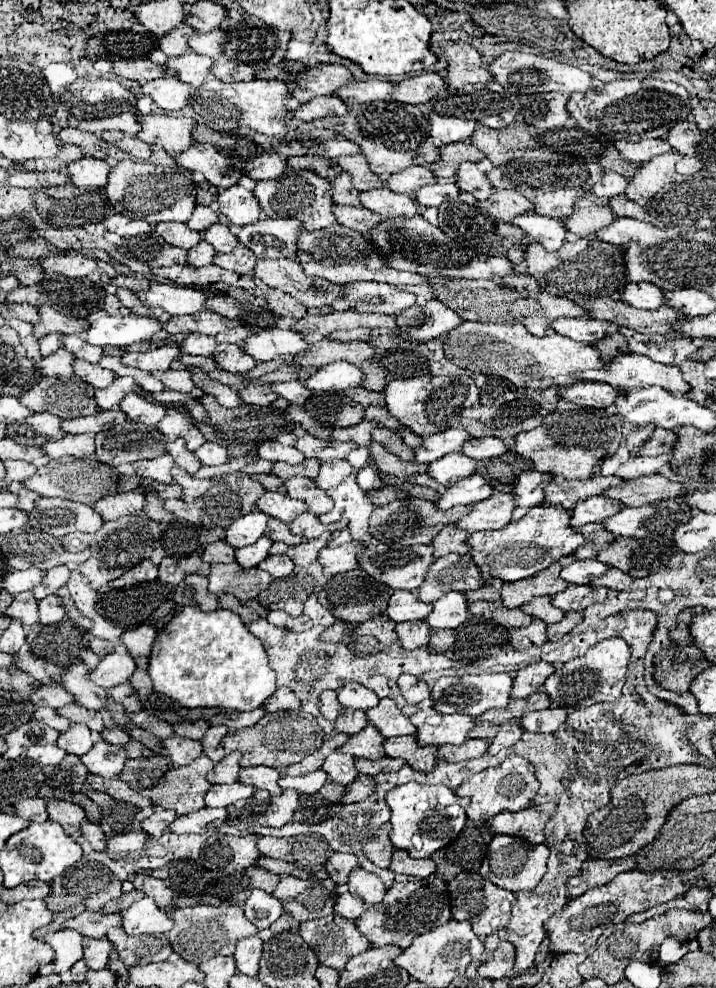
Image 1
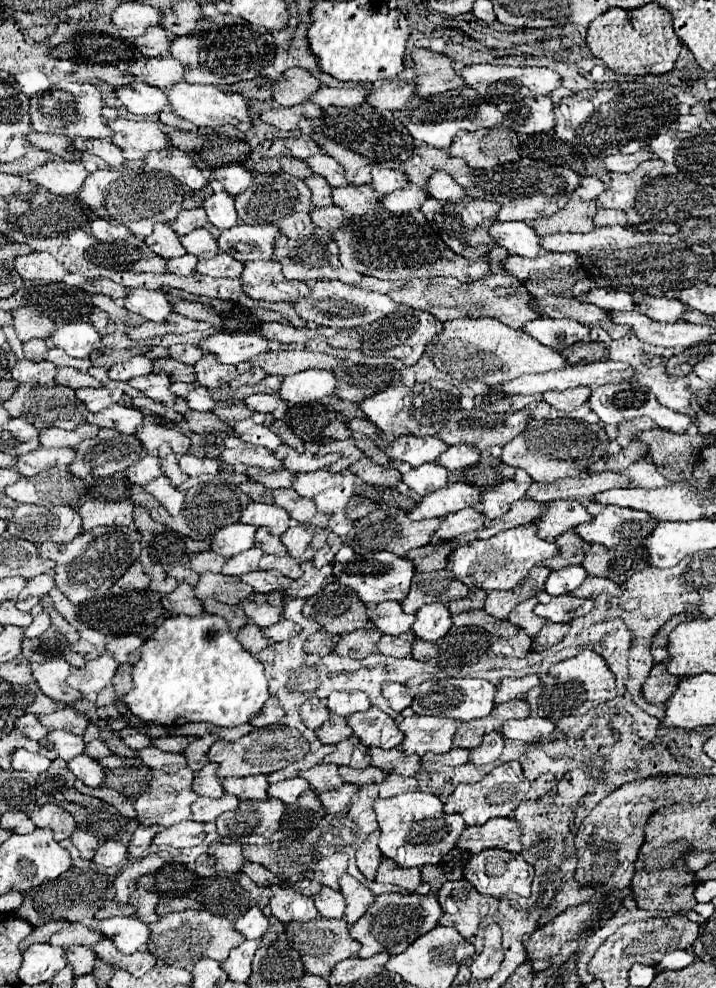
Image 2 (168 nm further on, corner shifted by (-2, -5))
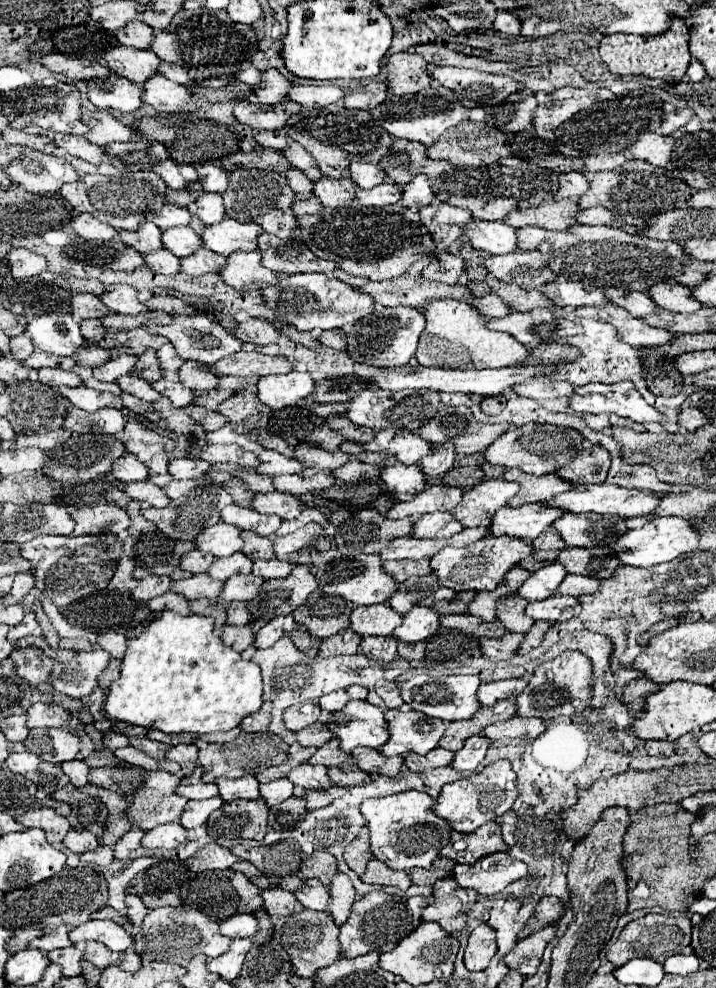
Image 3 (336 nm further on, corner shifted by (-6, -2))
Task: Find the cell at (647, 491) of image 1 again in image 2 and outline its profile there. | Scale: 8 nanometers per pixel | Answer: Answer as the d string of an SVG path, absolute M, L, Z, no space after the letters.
M600 472L600 474L582 474L578 478L564 478L552 484L532 484L528 490L528 498L538 502L550 500L578 500L584 506L596 504L594 496L598 492L606 492L610 488L628 488L630 480L624 474L616 472Z

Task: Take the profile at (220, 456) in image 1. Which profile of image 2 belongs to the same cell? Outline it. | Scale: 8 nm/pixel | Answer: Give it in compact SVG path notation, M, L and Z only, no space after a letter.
M194 454L180 456L180 468L188 476L200 476L204 472L210 472L210 474L218 474L220 472L220 464L214 458L198 458Z

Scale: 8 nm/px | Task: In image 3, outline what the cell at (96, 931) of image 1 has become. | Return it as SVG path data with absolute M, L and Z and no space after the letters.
M60 925L60 927L56 927L56 929L52 929L50 933L34 939L28 947L30 947L30 949L44 951L44 953L54 951L54 949L62 949L62 947L68 947L68 945L72 945L70 939L68 939L68 933L70 933L70 929L68 929L66 925Z

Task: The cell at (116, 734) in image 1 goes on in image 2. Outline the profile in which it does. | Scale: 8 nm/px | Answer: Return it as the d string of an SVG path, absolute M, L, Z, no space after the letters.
M92 740L92 742L88 742L88 744L86 744L86 752L88 752L94 760L100 760L100 758L104 758L104 756L110 754L106 742L102 742L102 740Z

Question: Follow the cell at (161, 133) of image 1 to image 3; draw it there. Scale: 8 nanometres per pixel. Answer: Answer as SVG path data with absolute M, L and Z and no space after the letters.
M94 111L94 113L80 115L80 117L90 127L90 131L84 135L84 139L88 139L94 145L104 147L112 141L132 141L138 137L130 125L120 123L116 117L112 117L106 111Z

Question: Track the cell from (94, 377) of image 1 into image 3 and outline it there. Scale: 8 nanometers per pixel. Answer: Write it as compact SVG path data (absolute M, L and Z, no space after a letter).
M46 369L46 385L50 387L60 387L60 385L70 385L76 387L80 385L82 379L72 373L72 371L56 371L56 369Z

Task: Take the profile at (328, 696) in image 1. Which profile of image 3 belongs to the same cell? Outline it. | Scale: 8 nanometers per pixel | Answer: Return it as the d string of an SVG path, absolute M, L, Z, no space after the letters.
M302 701L294 707L288 707L282 715L286 729L290 731L300 731L308 725L314 725L318 721L320 715L320 707L314 701Z

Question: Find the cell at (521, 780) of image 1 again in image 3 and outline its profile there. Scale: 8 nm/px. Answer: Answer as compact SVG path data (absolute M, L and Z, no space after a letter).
M494 761L486 765L480 773L462 777L460 781L448 783L442 787L440 795L436 797L436 803L432 805L432 811L450 821L450 829L458 833L472 833L480 825L492 821L492 817L504 815L506 811L512 809L514 801L518 797L516 789L516 773L512 771L508 761Z

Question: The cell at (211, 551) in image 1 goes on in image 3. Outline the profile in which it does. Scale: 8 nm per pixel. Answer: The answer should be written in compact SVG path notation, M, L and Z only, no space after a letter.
M194 549L194 551L190 551L190 553L186 553L186 555L182 557L180 567L182 567L184 571L196 575L196 573L206 573L212 561L214 561L214 557L210 557L210 553L200 553L200 551Z

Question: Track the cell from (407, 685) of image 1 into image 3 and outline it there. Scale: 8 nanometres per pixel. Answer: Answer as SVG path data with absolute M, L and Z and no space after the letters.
M378 681L376 693L386 703L388 709L398 709L404 703L402 697L400 697L400 693L398 693L398 685L392 683L392 681Z

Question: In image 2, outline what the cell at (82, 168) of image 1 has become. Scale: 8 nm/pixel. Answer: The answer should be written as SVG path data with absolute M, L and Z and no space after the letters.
M54 158L52 162L30 172L26 178L36 182L38 186L50 190L52 194L76 196L76 192L84 184L86 176L88 176L88 172L80 162L66 162L66 160Z

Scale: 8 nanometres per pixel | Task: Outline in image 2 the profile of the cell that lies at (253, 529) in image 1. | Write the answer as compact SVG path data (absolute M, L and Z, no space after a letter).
M242 522L230 524L230 526L226 526L214 534L212 550L218 552L220 556L232 558L232 556L248 550L250 546L254 546L256 530L258 528L254 528L250 524L242 524Z

